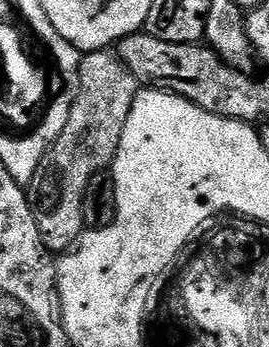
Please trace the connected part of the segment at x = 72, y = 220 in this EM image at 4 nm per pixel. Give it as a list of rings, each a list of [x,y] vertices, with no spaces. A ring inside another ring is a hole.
[[[114,50],[86,52],[79,61],[79,86],[69,109],[69,121],[53,146],[43,154],[37,173],[26,188],[41,241],[52,253],[66,253],[78,244],[85,226],[82,205],[98,171],[106,172],[115,161],[121,133],[141,84]]]

